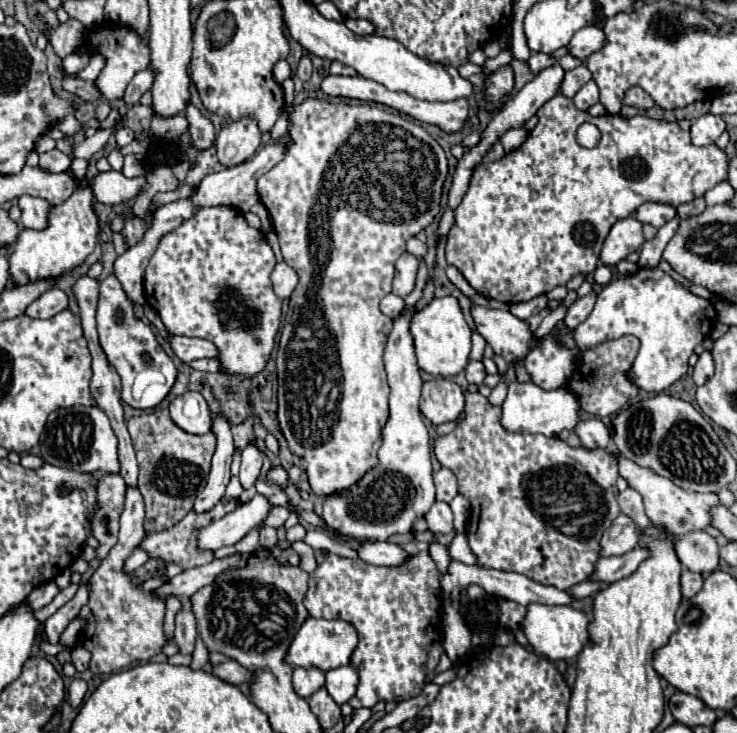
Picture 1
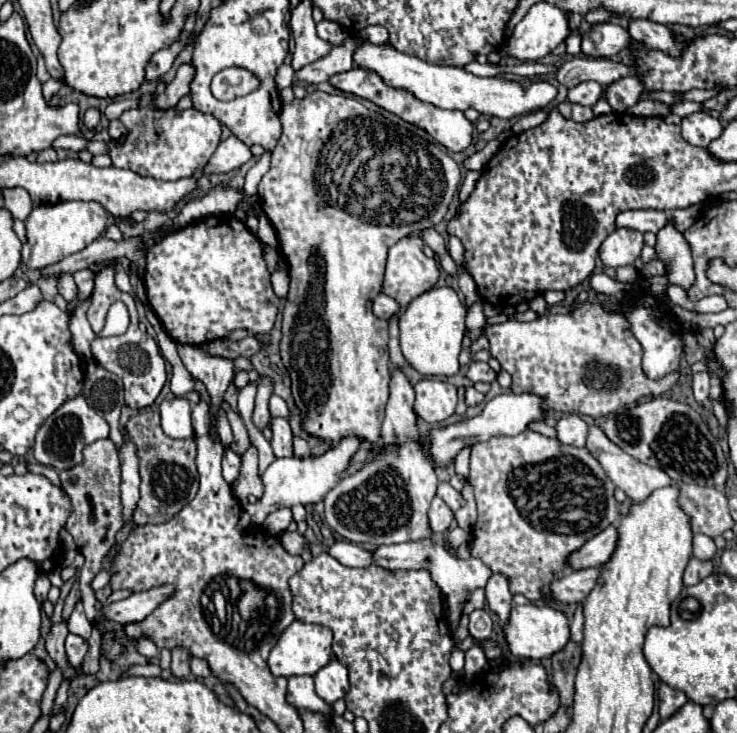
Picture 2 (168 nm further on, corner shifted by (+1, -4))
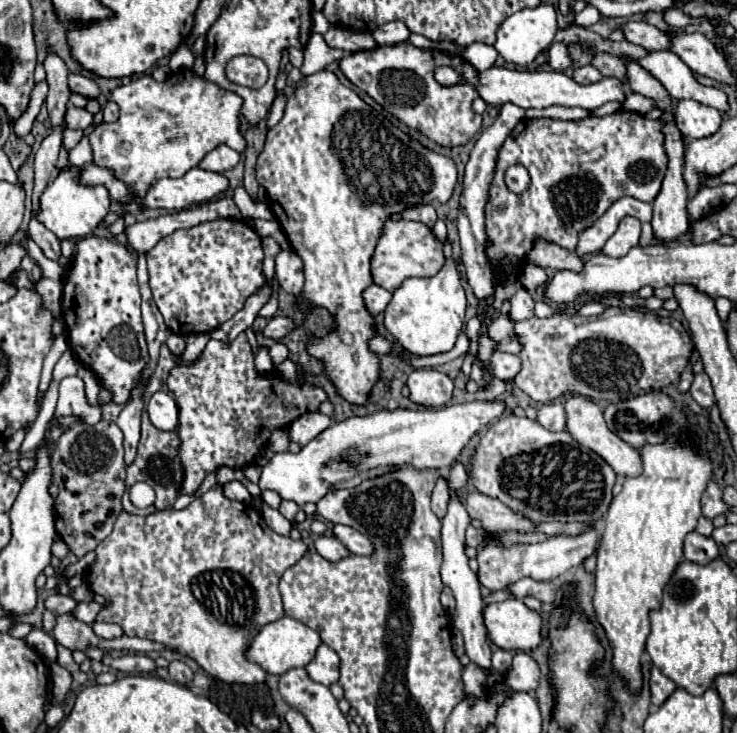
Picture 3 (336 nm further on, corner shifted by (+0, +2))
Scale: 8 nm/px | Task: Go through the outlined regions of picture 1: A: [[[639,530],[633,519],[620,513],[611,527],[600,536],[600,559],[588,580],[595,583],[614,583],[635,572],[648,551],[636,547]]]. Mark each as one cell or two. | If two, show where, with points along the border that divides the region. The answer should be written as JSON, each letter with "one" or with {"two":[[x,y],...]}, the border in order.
{"A":{"two":[[636,548],[627,550],[622,554],[600,557]]}}

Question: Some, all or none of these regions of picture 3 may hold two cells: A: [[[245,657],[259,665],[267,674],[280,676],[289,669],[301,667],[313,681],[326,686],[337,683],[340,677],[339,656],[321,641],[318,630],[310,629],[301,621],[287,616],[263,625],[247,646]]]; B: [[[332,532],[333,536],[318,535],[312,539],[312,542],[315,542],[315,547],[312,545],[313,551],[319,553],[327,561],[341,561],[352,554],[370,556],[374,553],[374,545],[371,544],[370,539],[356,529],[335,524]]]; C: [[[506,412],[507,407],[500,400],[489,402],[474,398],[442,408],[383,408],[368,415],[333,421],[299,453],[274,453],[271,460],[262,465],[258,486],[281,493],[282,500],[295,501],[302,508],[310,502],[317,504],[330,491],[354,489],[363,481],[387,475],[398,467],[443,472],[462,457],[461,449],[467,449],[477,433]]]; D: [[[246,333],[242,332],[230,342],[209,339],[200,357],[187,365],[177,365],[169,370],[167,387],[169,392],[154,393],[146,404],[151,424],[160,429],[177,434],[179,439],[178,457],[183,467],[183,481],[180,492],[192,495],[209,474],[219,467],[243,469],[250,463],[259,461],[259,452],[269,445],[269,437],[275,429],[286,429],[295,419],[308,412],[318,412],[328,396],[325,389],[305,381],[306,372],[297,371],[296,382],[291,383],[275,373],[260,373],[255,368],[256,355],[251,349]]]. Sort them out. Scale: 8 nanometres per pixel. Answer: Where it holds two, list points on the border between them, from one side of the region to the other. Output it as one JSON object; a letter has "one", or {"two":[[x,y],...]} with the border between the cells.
{"A":{"two":[[322,642],[313,655],[304,667]]},"B":{"two":[[333,536],[343,545],[351,554]]},"C":"one","D":{"two":[[167,392],[174,399],[177,409],[177,423],[174,432]]}}

